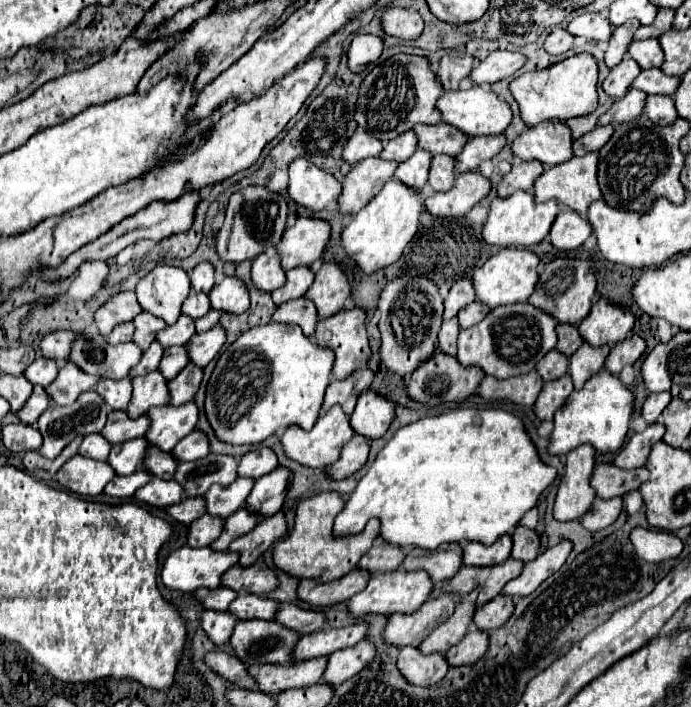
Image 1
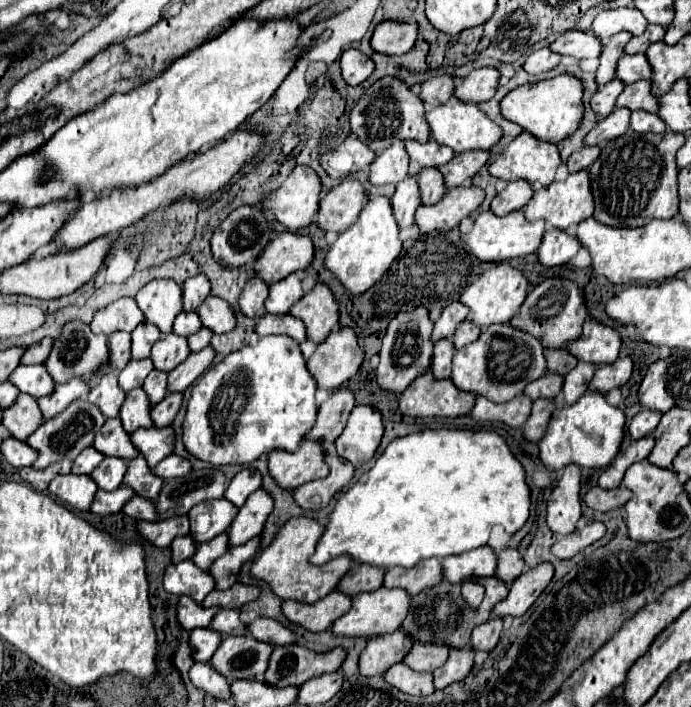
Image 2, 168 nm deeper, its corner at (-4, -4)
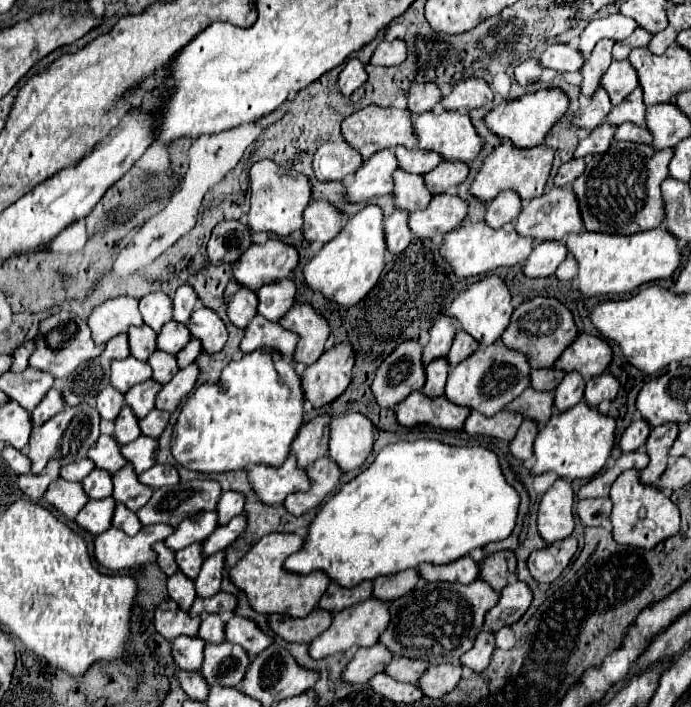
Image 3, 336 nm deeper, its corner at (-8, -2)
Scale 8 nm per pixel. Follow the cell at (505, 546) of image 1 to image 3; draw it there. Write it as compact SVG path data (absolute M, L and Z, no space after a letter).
M465 556L455 560L453 564L435 566L435 564L421 564L417 566L417 574L429 582L461 582L471 584L477 578L477 564Z

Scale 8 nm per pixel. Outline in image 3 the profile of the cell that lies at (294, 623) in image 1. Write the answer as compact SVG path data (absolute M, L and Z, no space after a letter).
M233 616L225 624L225 642L239 644L249 656L257 656L259 652L269 648L273 640L271 640L271 636L261 632L255 622L251 622L247 618Z

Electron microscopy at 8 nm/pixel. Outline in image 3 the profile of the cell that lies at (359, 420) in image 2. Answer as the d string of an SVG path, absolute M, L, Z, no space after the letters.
M345 414L329 424L329 458L343 470L359 468L373 448L373 422L363 414Z

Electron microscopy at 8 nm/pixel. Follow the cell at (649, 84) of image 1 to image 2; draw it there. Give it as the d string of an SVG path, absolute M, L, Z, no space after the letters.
M639 80L639 82L627 84L617 98L617 106L627 106L631 110L643 108L649 112L657 112L659 98L651 92L651 80Z

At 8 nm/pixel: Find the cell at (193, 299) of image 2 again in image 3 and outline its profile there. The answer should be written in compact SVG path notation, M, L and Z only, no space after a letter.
M187 284L177 288L177 292L173 294L173 320L179 324L187 324L191 312L195 310L197 304L197 296L193 296L193 288L189 288Z

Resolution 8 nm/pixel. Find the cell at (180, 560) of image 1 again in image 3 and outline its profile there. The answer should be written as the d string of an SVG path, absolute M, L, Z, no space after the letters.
M175 572L167 582L167 594L171 600L177 602L177 606L181 610L189 610L195 600L193 580L185 580L185 576L181 576L181 572Z

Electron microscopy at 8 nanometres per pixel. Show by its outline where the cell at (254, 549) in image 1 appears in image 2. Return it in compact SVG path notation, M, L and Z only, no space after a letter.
M255 536L253 540L249 540L245 544L229 548L221 558L217 558L217 562L213 562L213 566L209 568L213 578L217 578L215 588L219 588L219 590L231 588L239 580L239 572L241 572L243 564L257 554L259 544L261 544L261 538Z

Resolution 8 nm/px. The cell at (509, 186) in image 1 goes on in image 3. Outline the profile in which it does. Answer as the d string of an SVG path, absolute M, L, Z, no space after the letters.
M501 192L497 200L491 200L487 204L485 224L491 228L501 228L507 222L513 222L521 210L521 200L513 196L513 192Z

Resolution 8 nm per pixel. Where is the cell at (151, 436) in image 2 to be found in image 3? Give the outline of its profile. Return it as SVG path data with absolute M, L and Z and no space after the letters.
M139 436L137 440L121 446L121 456L133 466L137 474L141 474L155 462L155 450L157 450L157 440Z

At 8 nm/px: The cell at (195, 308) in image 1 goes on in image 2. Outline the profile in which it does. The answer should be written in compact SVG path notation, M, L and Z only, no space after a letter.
M181 312L181 314L177 314L175 324L173 324L173 332L185 334L185 336L191 336L201 328L203 326L201 326L201 318L199 318L197 312Z

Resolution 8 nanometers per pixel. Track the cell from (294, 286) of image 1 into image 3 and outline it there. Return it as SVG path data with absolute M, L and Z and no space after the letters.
M281 280L281 282L273 282L273 284L265 284L263 288L257 290L257 298L259 298L259 306L257 312L271 320L277 322L295 302L295 282L293 280Z

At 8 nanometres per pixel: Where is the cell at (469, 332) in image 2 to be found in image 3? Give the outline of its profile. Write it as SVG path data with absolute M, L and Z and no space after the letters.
M457 330L455 338L453 338L453 344L451 344L451 350L449 350L449 354L447 354L449 366L457 366L457 364L463 362L465 358L469 358L477 348L479 348L479 344L477 344L467 332Z

